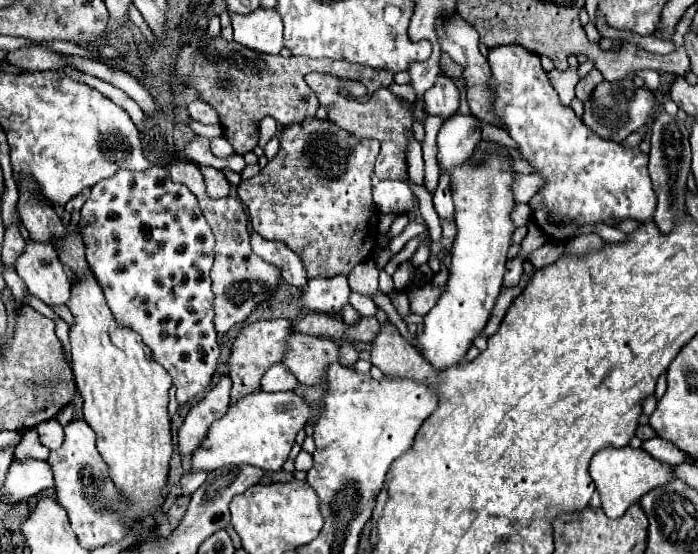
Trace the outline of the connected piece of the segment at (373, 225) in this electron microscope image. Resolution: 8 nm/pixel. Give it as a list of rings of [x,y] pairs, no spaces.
[[[327,119],[289,125],[279,141],[279,153],[259,175],[237,187],[239,199],[249,209],[253,231],[291,247],[301,257],[309,279],[349,275],[377,247],[379,213],[371,197],[371,177],[379,141],[361,141]]]

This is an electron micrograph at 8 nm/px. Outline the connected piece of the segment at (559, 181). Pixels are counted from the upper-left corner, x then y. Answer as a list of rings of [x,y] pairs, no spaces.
[[[505,45],[505,47],[489,49],[487,61],[493,71],[491,85],[497,93],[493,111],[501,119],[505,129],[511,133],[515,143],[519,145],[521,157],[529,161],[537,169],[537,173],[545,177],[545,187],[539,191],[539,195],[543,197],[543,205],[537,209],[533,219],[547,237],[565,241],[585,223],[603,221],[607,225],[613,225],[613,221],[621,221],[621,219],[645,221],[655,213],[657,197],[647,173],[649,157],[639,149],[625,149],[621,143],[613,143],[597,137],[591,129],[587,129],[587,125],[581,119],[577,119],[571,107],[561,105],[557,91],[551,87],[547,73],[541,67],[539,55],[519,45]]]

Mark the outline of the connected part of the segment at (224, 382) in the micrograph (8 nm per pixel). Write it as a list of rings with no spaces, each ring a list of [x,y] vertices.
[[[225,375],[219,383],[201,399],[197,405],[191,407],[189,415],[185,417],[183,425],[179,427],[179,453],[181,457],[191,457],[191,453],[199,447],[199,441],[207,435],[207,429],[213,421],[223,417],[229,409],[229,391],[231,379]]]

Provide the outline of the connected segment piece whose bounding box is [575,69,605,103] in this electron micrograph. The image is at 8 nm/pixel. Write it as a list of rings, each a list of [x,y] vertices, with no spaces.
[[[591,69],[585,77],[579,79],[579,83],[577,83],[577,87],[575,87],[575,97],[585,103],[585,101],[591,97],[593,89],[595,89],[599,83],[603,83],[603,81],[605,81],[605,79],[603,79],[603,75],[599,73],[599,69]]]

